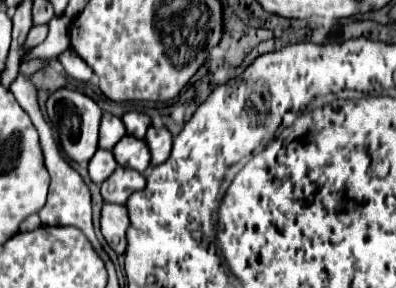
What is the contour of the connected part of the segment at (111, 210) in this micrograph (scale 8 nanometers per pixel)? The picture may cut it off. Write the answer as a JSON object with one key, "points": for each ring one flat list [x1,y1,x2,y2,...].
{"points":[[103,204,101,210,101,232,109,246,117,252,123,254,127,248,127,228,129,228,129,216,125,206,119,204]]}

